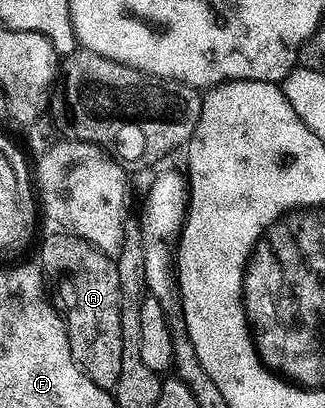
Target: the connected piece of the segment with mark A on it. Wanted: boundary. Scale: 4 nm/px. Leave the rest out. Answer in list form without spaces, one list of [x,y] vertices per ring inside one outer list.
[[[68,232],[56,233],[42,240],[39,265],[52,281],[53,278],[57,281],[71,356],[81,371],[99,384],[99,388],[112,391],[119,380],[119,363],[123,360],[121,293],[116,261],[87,240]]]

